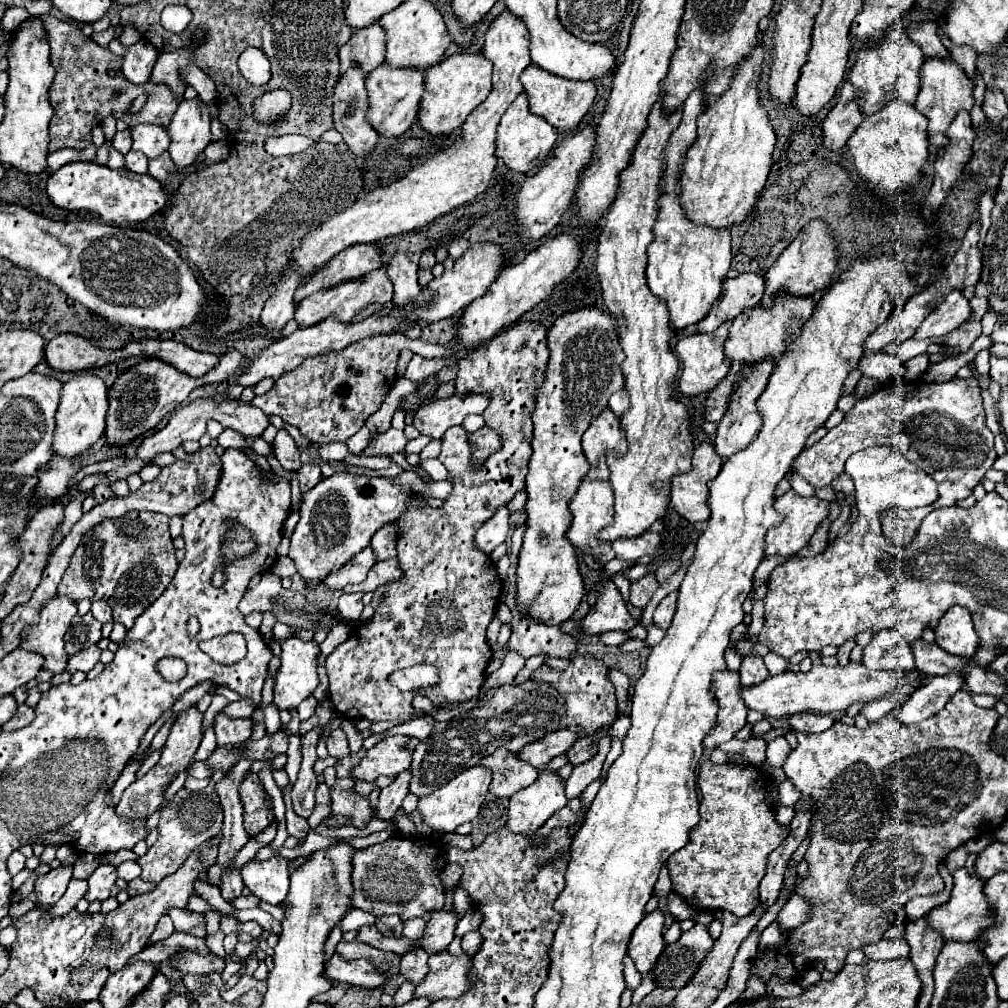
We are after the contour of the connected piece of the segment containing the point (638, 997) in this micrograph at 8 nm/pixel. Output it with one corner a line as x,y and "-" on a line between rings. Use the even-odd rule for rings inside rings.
651,977
642,978
641,985
633,991
632,1003
639,1004
643,998
655,989
655,982

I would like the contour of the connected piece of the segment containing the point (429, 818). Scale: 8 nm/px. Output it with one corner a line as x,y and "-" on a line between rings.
484,765
470,767
470,769
462,771
458,777
454,777
450,783
446,783
444,787
436,789
434,793
430,793
430,795
426,795
426,797
420,797
418,811
422,813
424,821
426,821
434,831
452,833
460,823
472,821
472,819
478,815
480,805
482,805
484,799
486,799
490,781
492,781
492,771
490,771
488,767
484,767

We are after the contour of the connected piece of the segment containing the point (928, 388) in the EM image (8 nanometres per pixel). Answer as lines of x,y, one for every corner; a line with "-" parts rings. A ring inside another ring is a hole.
954,377
948,383
896,381
882,387
878,393
860,399
844,415
844,421
840,425
830,429
822,441
818,441
810,449
804,449
796,457
794,469
816,489
826,487
844,471
844,463
852,453
872,445
896,447
906,459
914,461
938,483
940,497
936,503
908,511
892,509
882,513
882,531
888,541
900,549
906,549
910,545
928,513
966,499
998,457
994,451
994,435
986,427
980,387
976,379

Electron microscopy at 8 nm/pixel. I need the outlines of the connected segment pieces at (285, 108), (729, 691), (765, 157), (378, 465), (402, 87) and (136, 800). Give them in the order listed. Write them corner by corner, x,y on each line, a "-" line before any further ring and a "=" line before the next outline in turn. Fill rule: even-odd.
284,89
268,91
254,99
254,121
270,127
280,123
290,111
290,93
=
732,671
714,673
714,685
710,691
714,693
714,699
718,703
718,715
716,715
716,727
706,737
704,747
714,749
724,741
730,741
736,731
740,731
746,725
746,705
740,697
740,677
=
758,45
738,67
730,89
698,117
698,139
686,153
680,179
680,207
694,225
712,229
742,225
766,185
776,135
766,111
758,103
758,83
754,75
760,75
762,63
764,47
=
349,455
342,461
350,465
364,467
372,470
386,469
386,467
390,467
390,465
394,463
394,461
392,461
392,459
388,459
388,457
360,457
358,455
=
382,63
370,77
366,77
366,91
368,91
368,113
366,121
372,125
372,129
378,131
378,135
384,137
400,137
408,131
408,127
414,123
420,97
424,91
424,73
422,71
406,71
406,69
392,69
390,65
=
190,707
176,719
176,723
174,723
174,727
170,731
170,737
168,737
168,741
164,745
162,759
142,779
136,779
124,791
120,803
116,805
116,813
124,815
124,817
130,817
130,819
148,819
158,809
158,805
162,803
164,791
168,789
168,785
190,763
190,759
196,753
200,741
202,741
202,715
200,715
200,711
196,707

